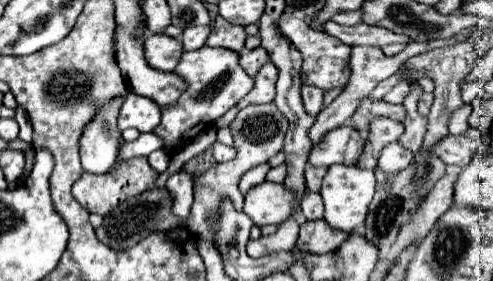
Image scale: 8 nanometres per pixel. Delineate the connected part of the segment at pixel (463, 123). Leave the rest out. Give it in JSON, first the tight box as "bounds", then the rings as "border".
{"bounds":[449,104,471,134],"border":[[[463,104],[461,108],[453,110],[451,112],[451,118],[449,118],[449,132],[451,134],[459,134],[461,130],[467,130],[469,128],[469,116],[471,116],[471,106],[469,104]]]}

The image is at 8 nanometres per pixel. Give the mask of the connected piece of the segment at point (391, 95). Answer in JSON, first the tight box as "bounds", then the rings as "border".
{"bounds":[383,80,411,104],"border":[[[401,80],[399,84],[395,84],[385,96],[383,96],[383,100],[385,102],[389,102],[389,104],[401,104],[403,100],[405,100],[405,96],[407,96],[407,92],[411,90],[411,86],[409,86],[409,82],[405,82],[405,80]]]}

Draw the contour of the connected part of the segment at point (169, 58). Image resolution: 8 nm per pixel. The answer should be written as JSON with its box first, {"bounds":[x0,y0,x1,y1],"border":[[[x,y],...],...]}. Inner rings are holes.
{"bounds":[145,34,183,70],"border":[[[149,34],[145,38],[145,56],[157,70],[175,70],[183,54],[183,44],[167,34]]]}

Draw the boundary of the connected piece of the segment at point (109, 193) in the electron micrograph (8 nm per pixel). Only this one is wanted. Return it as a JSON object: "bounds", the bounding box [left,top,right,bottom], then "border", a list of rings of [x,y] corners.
{"bounds":[73,148,159,216],"border":[[[117,148],[117,166],[107,174],[96,175],[84,172],[83,176],[79,178],[79,182],[73,186],[73,196],[91,214],[107,216],[117,204],[149,190],[153,186],[153,182],[157,180],[157,176],[159,176],[159,172],[151,168],[151,164],[145,156],[135,156],[135,158],[129,158],[129,160],[121,160],[119,158],[119,148]]]}

